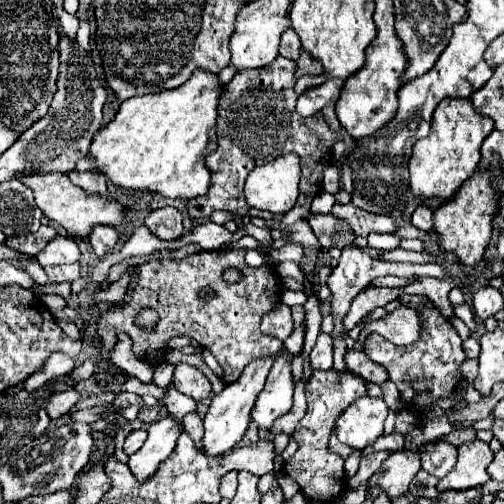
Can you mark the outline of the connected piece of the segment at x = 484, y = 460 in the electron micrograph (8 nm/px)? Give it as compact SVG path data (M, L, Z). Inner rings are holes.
M482 440L462 444L458 448L456 466L448 472L448 476L444 476L438 482L438 490L440 492L468 490L468 488L476 488L476 486L488 482L490 476L488 476L486 468L492 462L492 456L494 456L492 450Z

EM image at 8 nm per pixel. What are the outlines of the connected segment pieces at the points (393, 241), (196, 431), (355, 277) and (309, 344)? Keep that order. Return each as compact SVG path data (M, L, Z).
M373 233L368 236L367 241L369 247L392 250L398 247L401 238L392 234L379 235L378 233Z
M190 412L184 416L184 430L186 434L190 434L194 444L202 452L202 418L196 412Z
M346 246L342 248L342 258L338 260L336 268L332 270L330 278L328 278L328 288L332 292L332 316L334 316L334 330L332 330L332 338L346 338L346 330L344 330L344 322L342 318L348 314L350 310L350 302L358 296L358 292L362 292L374 278L380 276L400 276L400 278L410 278L410 276L446 278L444 267L439 263L428 264L404 264L404 262L380 262L378 258L368 256L364 250L360 250L358 246Z
M316 294L309 295L306 303L303 305L306 312L306 336L304 336L304 348L300 352L300 356L304 358L304 374L302 374L302 382L308 382L310 374L312 374L312 366L310 366L310 350L316 344L316 338L320 334L322 323L322 314L319 309L319 299Z

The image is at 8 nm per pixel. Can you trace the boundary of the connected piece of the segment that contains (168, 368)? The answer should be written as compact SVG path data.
M164 362L162 366L156 366L152 384L158 386L158 388L166 388L166 386L172 384L172 378L174 378L174 366L168 364L168 362Z

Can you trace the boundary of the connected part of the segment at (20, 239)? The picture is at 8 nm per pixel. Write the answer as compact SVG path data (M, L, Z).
M44 224L44 226L40 226L38 232L6 238L4 244L8 248L14 248L14 250L24 252L24 254L40 254L42 248L46 248L46 242L50 242L50 238L56 238L56 236L58 236L58 230L50 224Z

